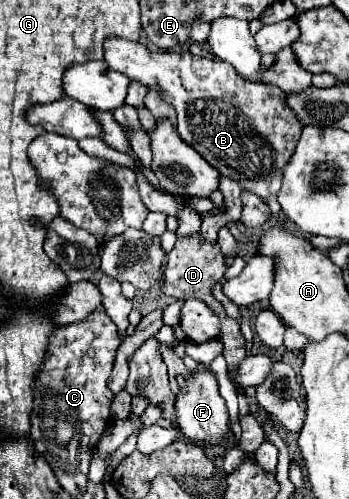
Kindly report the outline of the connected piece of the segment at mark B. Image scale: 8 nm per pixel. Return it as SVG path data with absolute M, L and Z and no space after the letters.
M109 38L105 46L105 62L109 68L125 74L129 80L137 80L147 88L157 86L159 96L169 102L177 112L177 132L179 136L197 150L213 168L217 168L223 176L237 180L239 186L247 192L257 194L259 198L277 196L283 182L283 168L291 160L291 154L301 136L301 122L297 114L287 106L287 94L277 86L251 82L241 78L231 64L221 60L207 60L203 56L195 56L187 52L151 52L147 46L139 42Z

